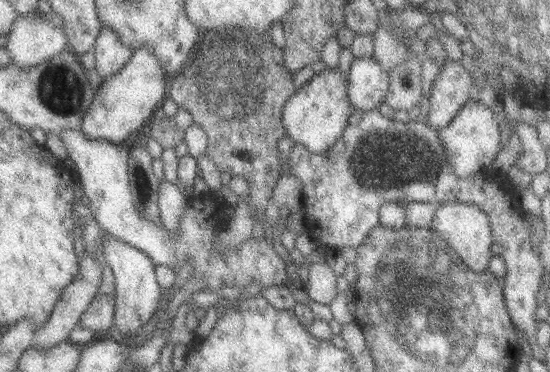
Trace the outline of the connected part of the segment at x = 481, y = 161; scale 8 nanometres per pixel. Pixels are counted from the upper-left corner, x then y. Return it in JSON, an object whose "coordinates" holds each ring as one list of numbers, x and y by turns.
{"coordinates":[[469,101,460,107,446,127,435,130,435,132,444,149,446,162,452,168,452,174,456,178,471,177,487,169,494,161,494,156,500,151,498,122,494,114,480,102]]}

